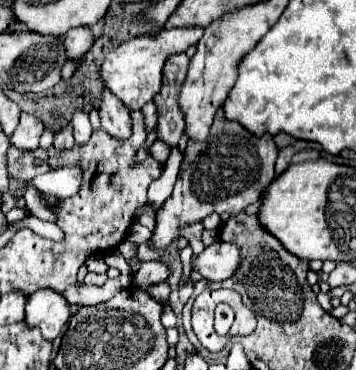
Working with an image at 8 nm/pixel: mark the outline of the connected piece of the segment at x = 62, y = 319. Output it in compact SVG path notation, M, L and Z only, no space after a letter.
M40 289L28 297L24 321L32 327L40 327L44 339L54 341L60 335L62 327L68 323L70 315L70 303L62 293Z

